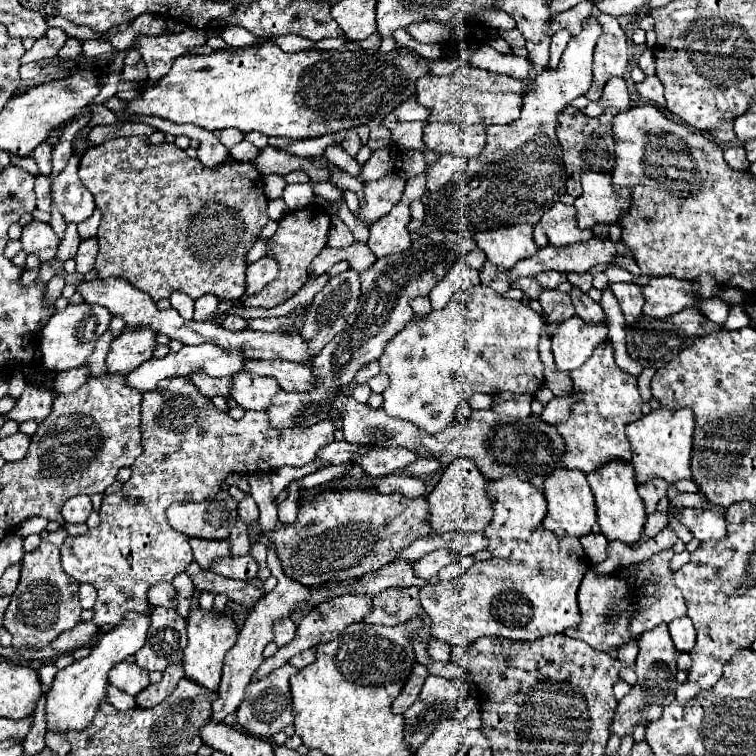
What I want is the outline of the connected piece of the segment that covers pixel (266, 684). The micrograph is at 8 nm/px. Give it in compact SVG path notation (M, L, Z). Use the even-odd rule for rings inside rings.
M287 663L287 665L271 671L265 679L261 679L257 683L249 683L247 691L245 691L245 699L243 699L241 707L237 709L237 723L245 731L249 731L249 733L253 733L257 737L265 737L265 739L269 739L271 735L275 735L283 727L291 725L293 719L295 719L295 713L293 713L293 707L291 707L293 697L291 697L289 679L295 673L299 673L299 669Z

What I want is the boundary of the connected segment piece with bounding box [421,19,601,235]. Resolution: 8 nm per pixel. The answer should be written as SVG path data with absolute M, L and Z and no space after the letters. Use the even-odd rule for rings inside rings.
M597 19L585 21L579 35L571 37L567 43L567 49L563 51L561 63L557 69L545 69L531 85L531 89L523 95L523 107L521 117L513 121L511 125L489 125L487 127L487 145L477 155L471 157L467 163L465 173L459 173L453 183L445 185L443 189L435 193L425 193L425 223L421 227L421 233L431 233L437 229L449 229L465 235L473 235L477 231L497 229L505 225L519 225L529 223L537 225L543 213L559 201L559 197L565 193L565 165L563 165L563 151L557 141L557 121L563 109L571 103L571 99L585 95L591 85L591 63L593 63L593 49L597 39L601 37L601 25Z

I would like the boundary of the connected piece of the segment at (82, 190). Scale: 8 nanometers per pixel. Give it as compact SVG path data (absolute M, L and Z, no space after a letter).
M73 155L67 163L67 167L51 177L51 195L53 205L61 211L65 221L69 223L81 223L95 211L93 195L87 191L87 187L77 177L79 157Z

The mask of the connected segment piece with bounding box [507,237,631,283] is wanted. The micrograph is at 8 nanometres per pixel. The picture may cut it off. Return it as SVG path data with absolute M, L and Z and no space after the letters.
M591 239L587 243L575 243L575 245L565 245L565 247L555 247L555 245L545 245L541 247L533 257L519 261L513 269L507 271L507 279L509 283L515 283L517 279L523 277L535 277L537 273L543 271L559 271L559 273L589 273L591 267L599 265L599 263L609 263L615 255L627 255L631 257L631 251L623 245L623 241L613 243L611 239Z

